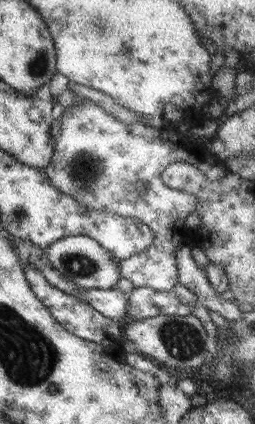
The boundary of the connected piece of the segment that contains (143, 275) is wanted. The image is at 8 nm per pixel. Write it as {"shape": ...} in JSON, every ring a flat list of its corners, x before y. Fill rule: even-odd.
{"shape":[[77,99,66,107,61,116,61,129,54,145,54,155,44,171,52,186,58,191,70,195,74,200,90,210,112,212,119,216,134,218,146,224,153,232,153,242,140,254,127,260,118,260,120,278,130,279,135,288,150,288,162,292,174,291,177,282,178,264,176,264,176,249,185,245,184,226,186,217,196,209,198,198,194,195,168,187,161,179,162,172,171,163,189,163,197,167,206,179,219,181,230,172,225,162,210,153,210,149,200,144,196,139,188,139,178,135,176,131,161,127,146,127,144,123,126,125,116,117,108,115,100,105,88,99],[138,182,146,182,146,191,138,191]]}

